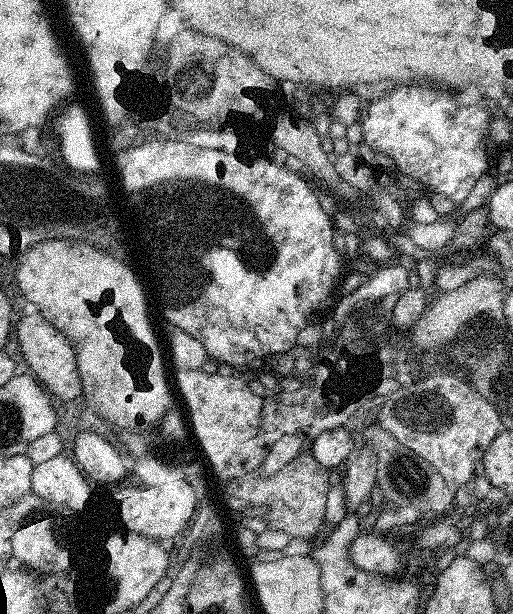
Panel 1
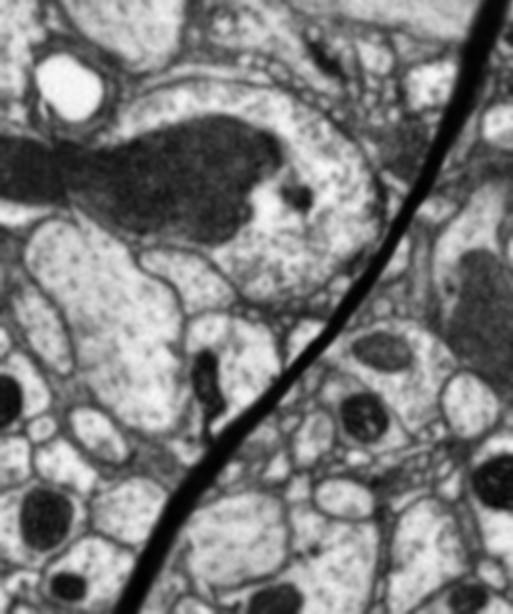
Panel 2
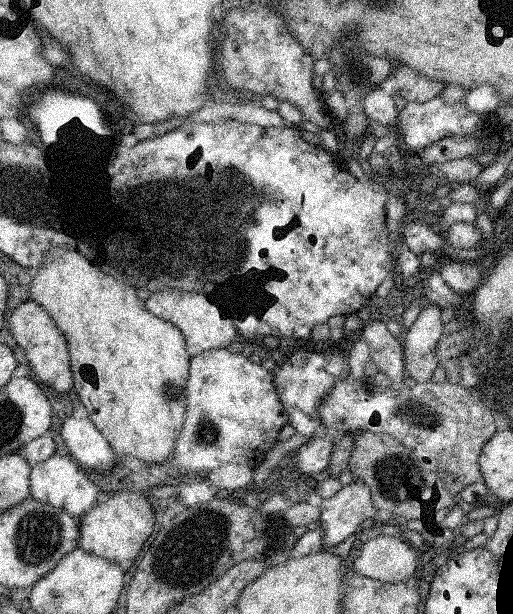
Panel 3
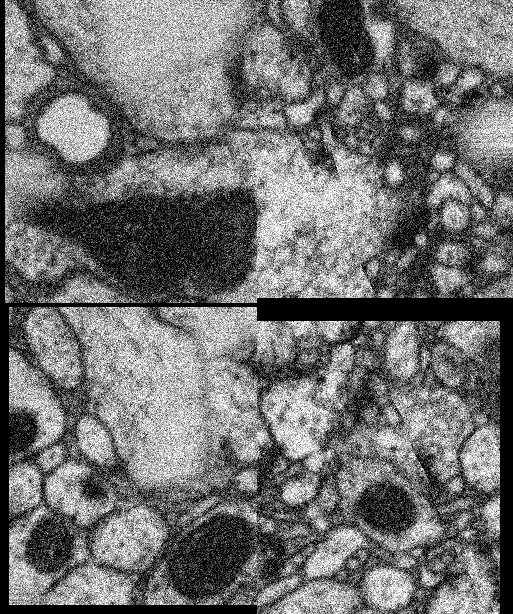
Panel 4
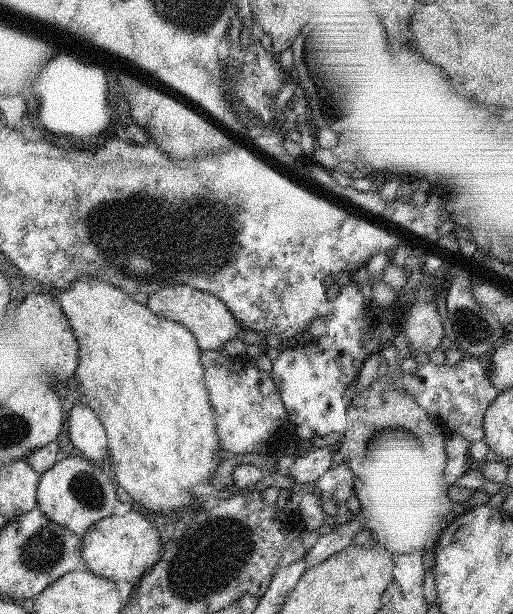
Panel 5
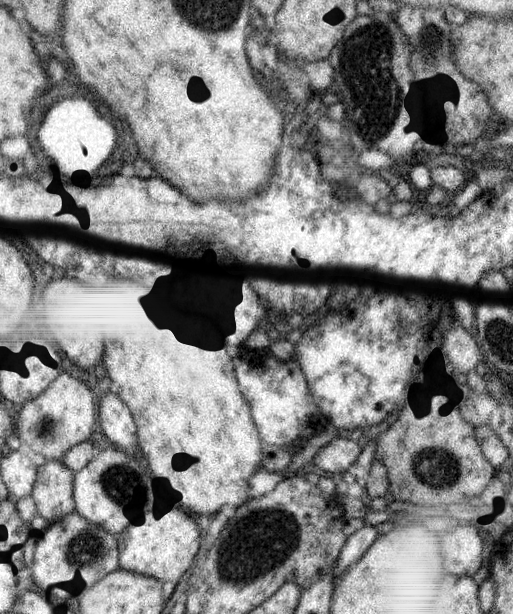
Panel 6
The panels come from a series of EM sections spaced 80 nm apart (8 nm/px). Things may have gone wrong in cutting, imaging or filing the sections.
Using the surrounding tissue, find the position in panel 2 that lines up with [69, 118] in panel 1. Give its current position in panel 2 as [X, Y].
[47, 75]

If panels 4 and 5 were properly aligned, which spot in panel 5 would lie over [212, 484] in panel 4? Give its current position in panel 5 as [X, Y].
[206, 485]

